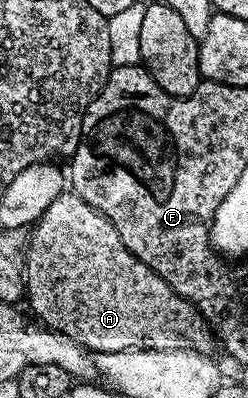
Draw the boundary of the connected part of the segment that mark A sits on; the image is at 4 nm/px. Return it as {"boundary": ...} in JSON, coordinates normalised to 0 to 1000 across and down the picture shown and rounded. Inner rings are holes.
{"boundary":[[[258,482],[242,492],[226,492],[226,503],[210,503],[210,513],[194,513],[194,523],[157,543],[153,555],[133,560],[121,583],[121,598],[113,588],[113,616],[97,628],[97,749],[101,756],[121,756],[125,781],[117,779],[117,786],[165,817],[226,832],[234,839],[274,844],[290,857],[315,859],[327,869],[343,869],[367,884],[484,884],[488,879],[786,879],[810,889],[859,892],[867,887],[867,832],[855,827],[851,814],[815,796],[810,784],[758,751],[730,749],[677,711],[645,704],[645,693],[629,693],[629,683],[613,683],[597,673],[597,663],[581,663],[548,643],[532,643],[532,633],[516,633],[516,623],[500,623],[500,603],[484,603],[484,593],[452,560],[399,528],[359,518],[319,487]]]}

